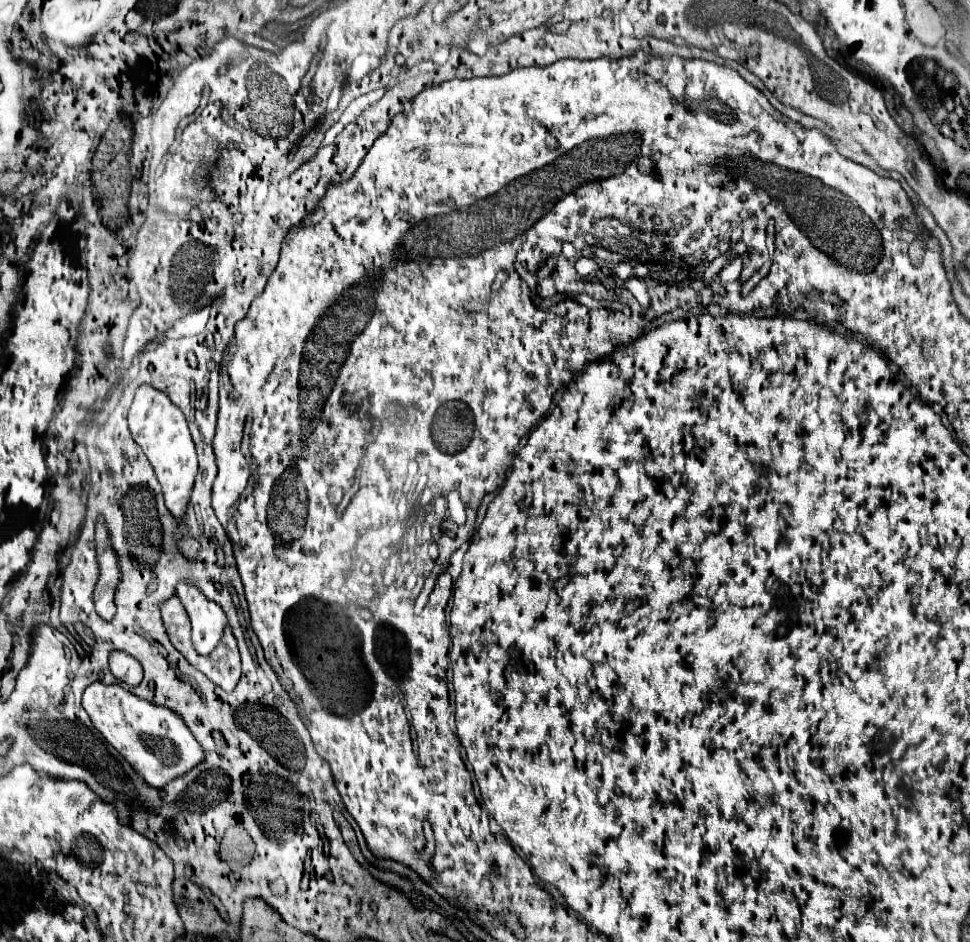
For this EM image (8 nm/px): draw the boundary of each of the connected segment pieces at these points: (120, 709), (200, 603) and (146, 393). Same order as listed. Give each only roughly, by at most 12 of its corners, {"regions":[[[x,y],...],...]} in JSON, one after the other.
{"regions":[[[121,684],[83,708],[149,786],[205,760],[181,716]],[[177,584],[201,655],[211,653],[228,625],[222,608],[199,588]],[[153,386],[137,388],[129,430],[177,522],[189,562],[199,542],[185,512],[197,474],[183,412]]]}

